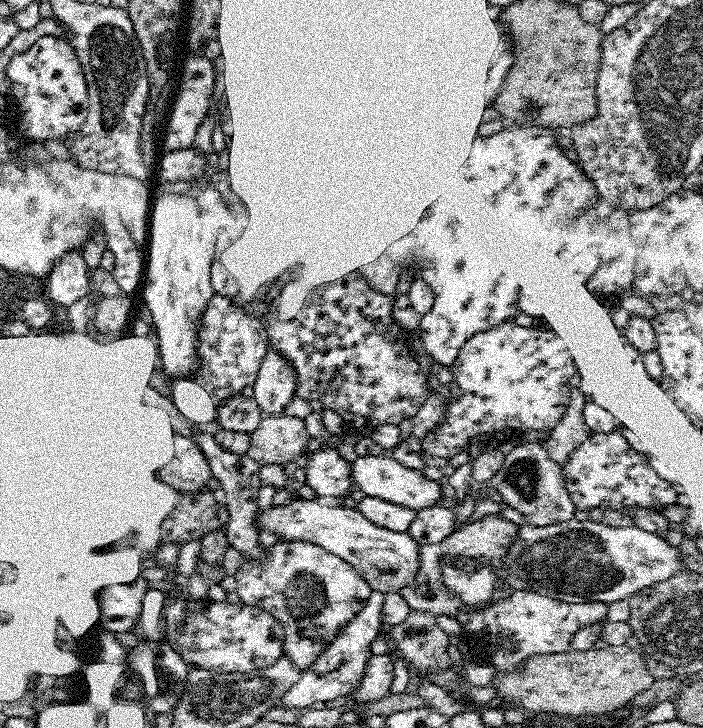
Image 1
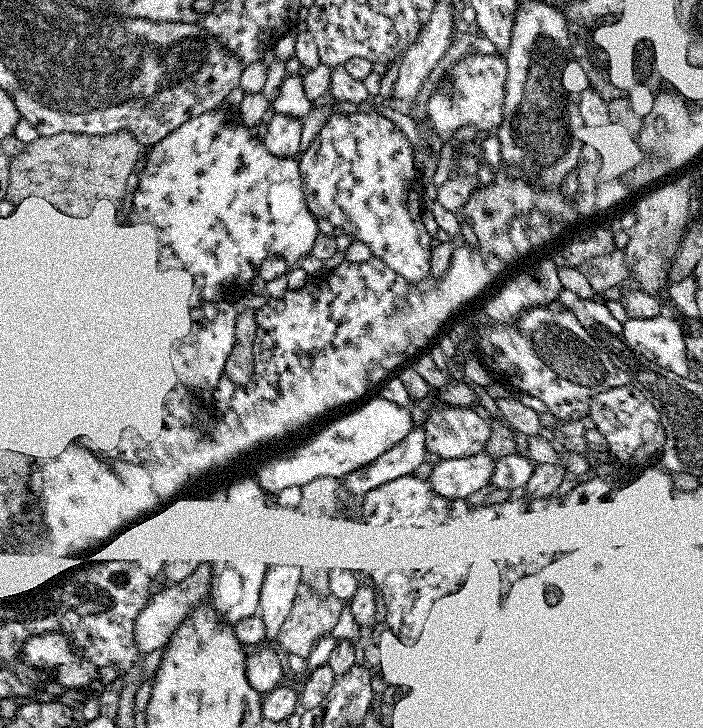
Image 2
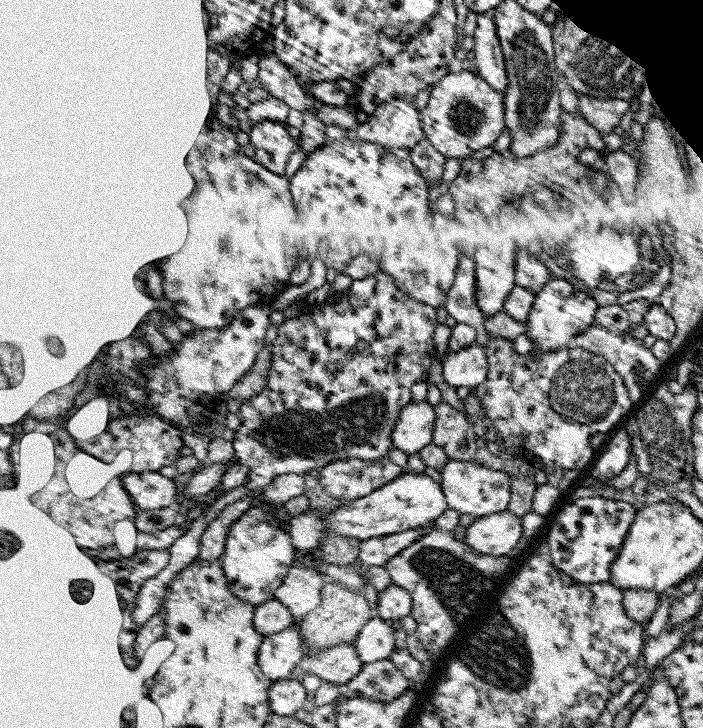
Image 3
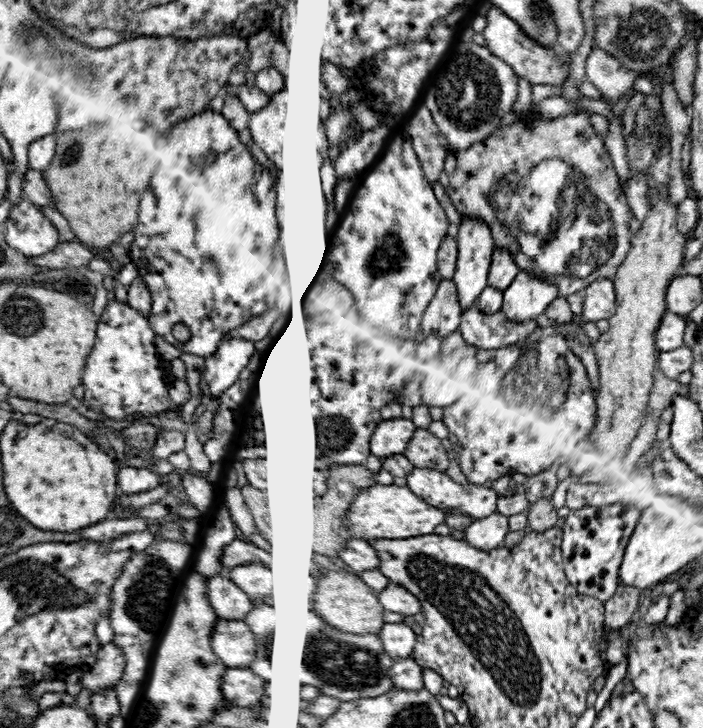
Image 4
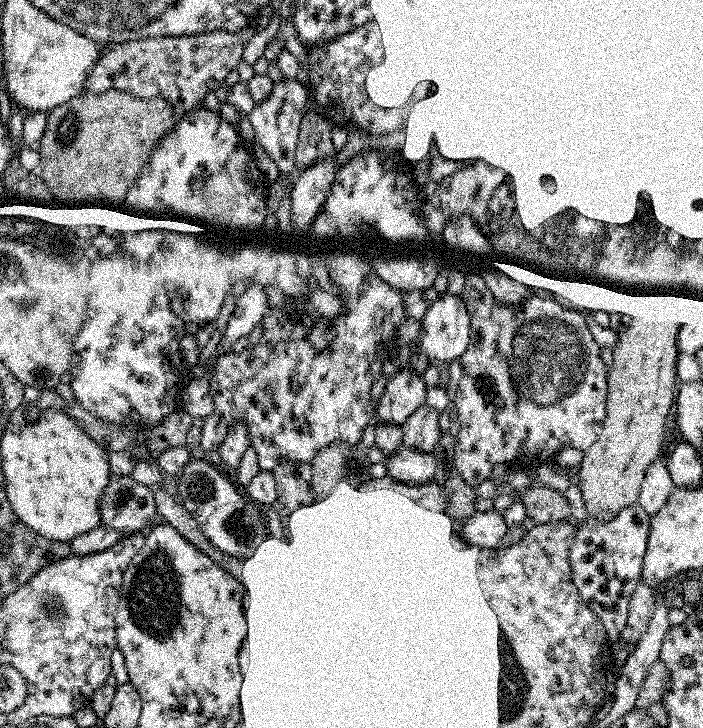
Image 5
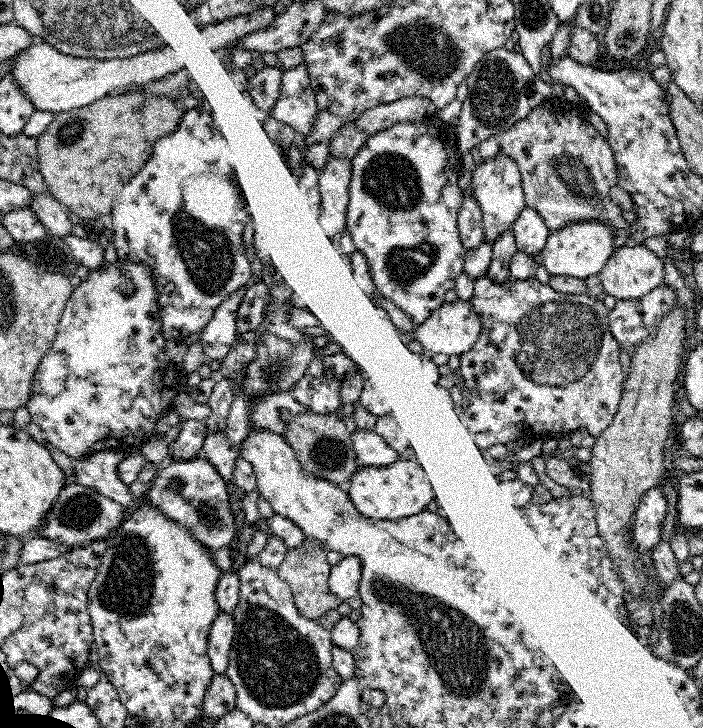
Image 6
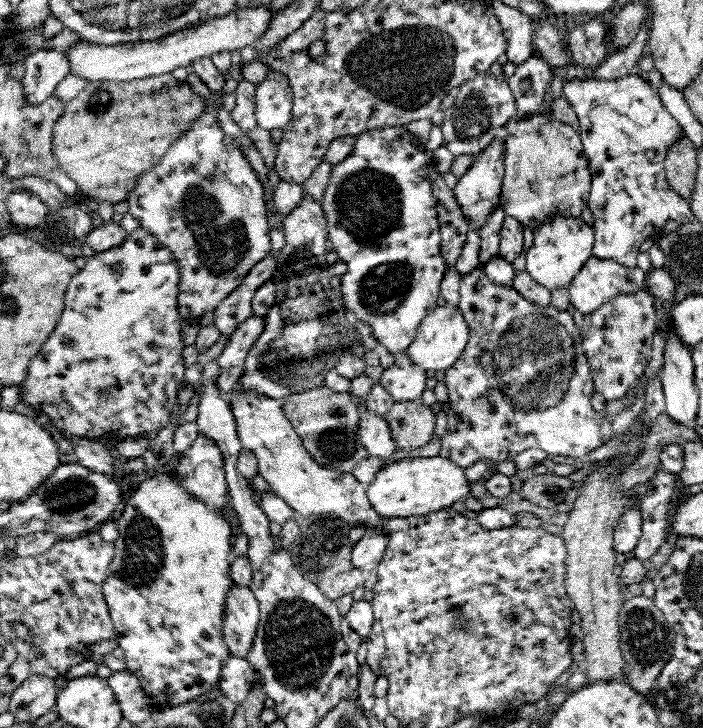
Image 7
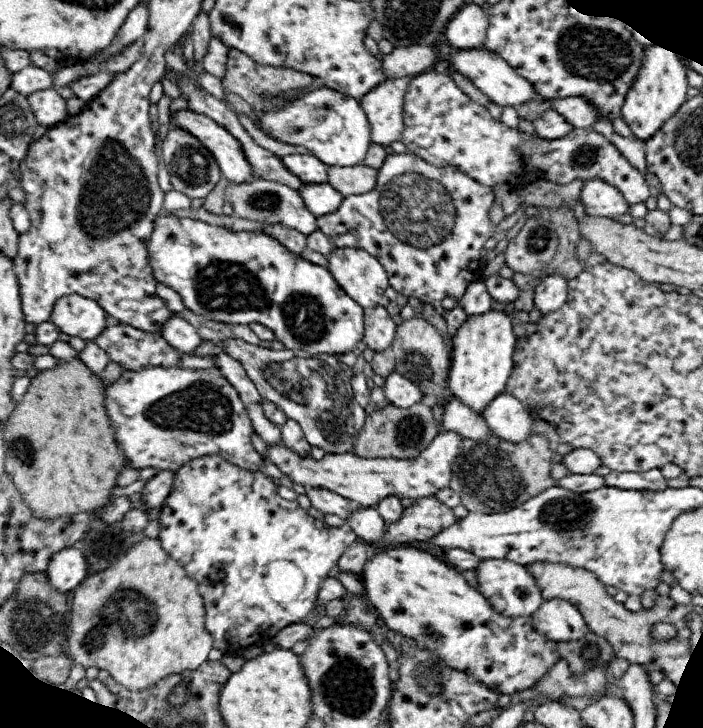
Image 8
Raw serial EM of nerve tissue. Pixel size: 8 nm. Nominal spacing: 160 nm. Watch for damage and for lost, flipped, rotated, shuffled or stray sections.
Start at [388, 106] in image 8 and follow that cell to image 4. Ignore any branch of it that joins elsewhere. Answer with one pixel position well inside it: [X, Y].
[598, 300]

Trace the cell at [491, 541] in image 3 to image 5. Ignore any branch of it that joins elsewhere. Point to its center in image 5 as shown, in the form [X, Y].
[486, 530]

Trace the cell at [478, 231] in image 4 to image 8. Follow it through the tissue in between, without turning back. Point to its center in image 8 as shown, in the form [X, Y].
[235, 167]

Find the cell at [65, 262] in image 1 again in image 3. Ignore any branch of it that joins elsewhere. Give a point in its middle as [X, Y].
[281, 653]

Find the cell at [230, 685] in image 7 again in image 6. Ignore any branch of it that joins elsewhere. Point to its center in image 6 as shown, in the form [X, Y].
[222, 697]

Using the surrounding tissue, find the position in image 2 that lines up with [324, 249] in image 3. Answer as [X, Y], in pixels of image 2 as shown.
[302, 238]

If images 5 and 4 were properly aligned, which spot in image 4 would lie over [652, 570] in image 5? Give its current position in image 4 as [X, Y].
[636, 558]

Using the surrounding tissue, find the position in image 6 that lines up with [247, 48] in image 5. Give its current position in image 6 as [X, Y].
[264, 50]

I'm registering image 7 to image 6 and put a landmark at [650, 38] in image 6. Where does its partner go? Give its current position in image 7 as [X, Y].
[639, 47]

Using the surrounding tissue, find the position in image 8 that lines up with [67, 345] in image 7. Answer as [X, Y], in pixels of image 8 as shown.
[218, 585]

